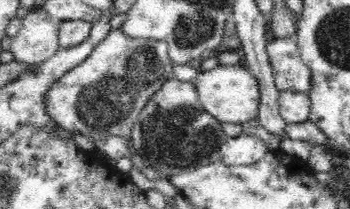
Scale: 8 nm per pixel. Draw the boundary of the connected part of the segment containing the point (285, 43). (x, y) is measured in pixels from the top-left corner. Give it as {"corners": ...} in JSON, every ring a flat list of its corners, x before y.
{"corners":[[296,37,273,39,267,42,266,51,278,92,290,91,309,95,313,89,310,68,300,57]]}

